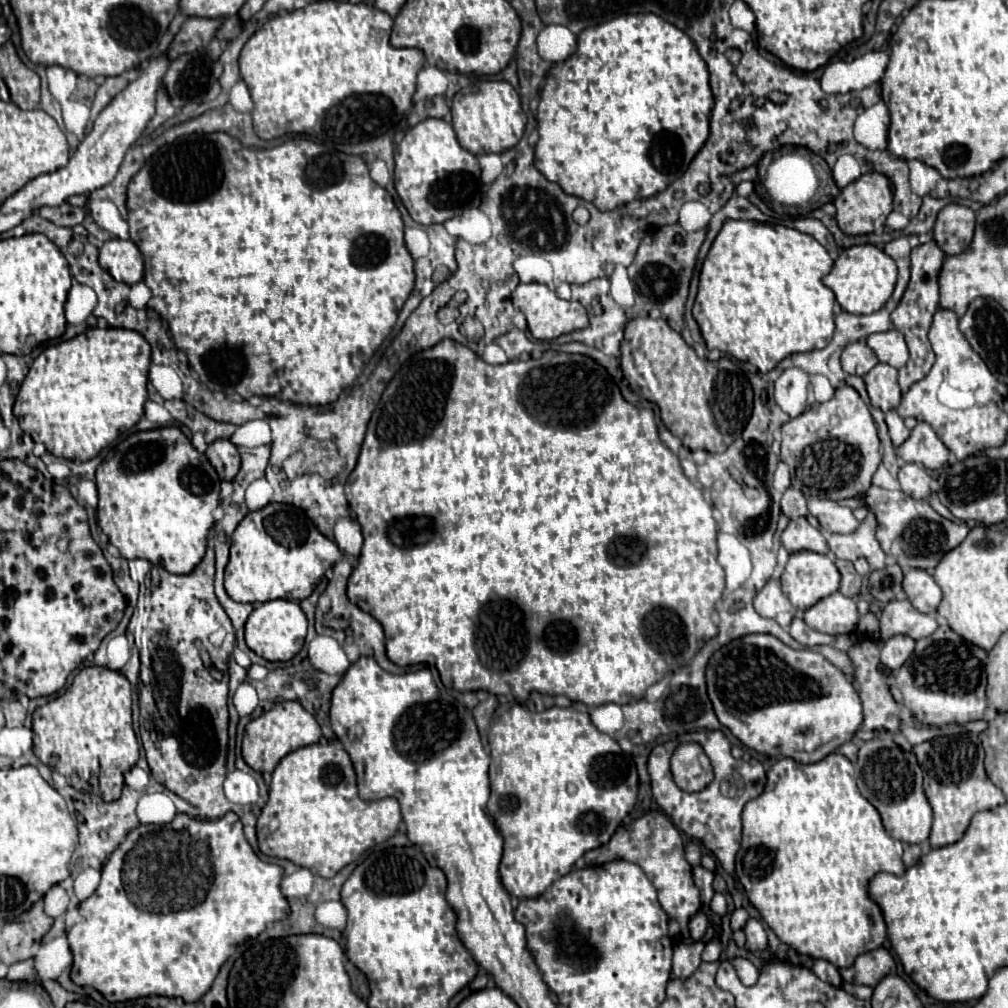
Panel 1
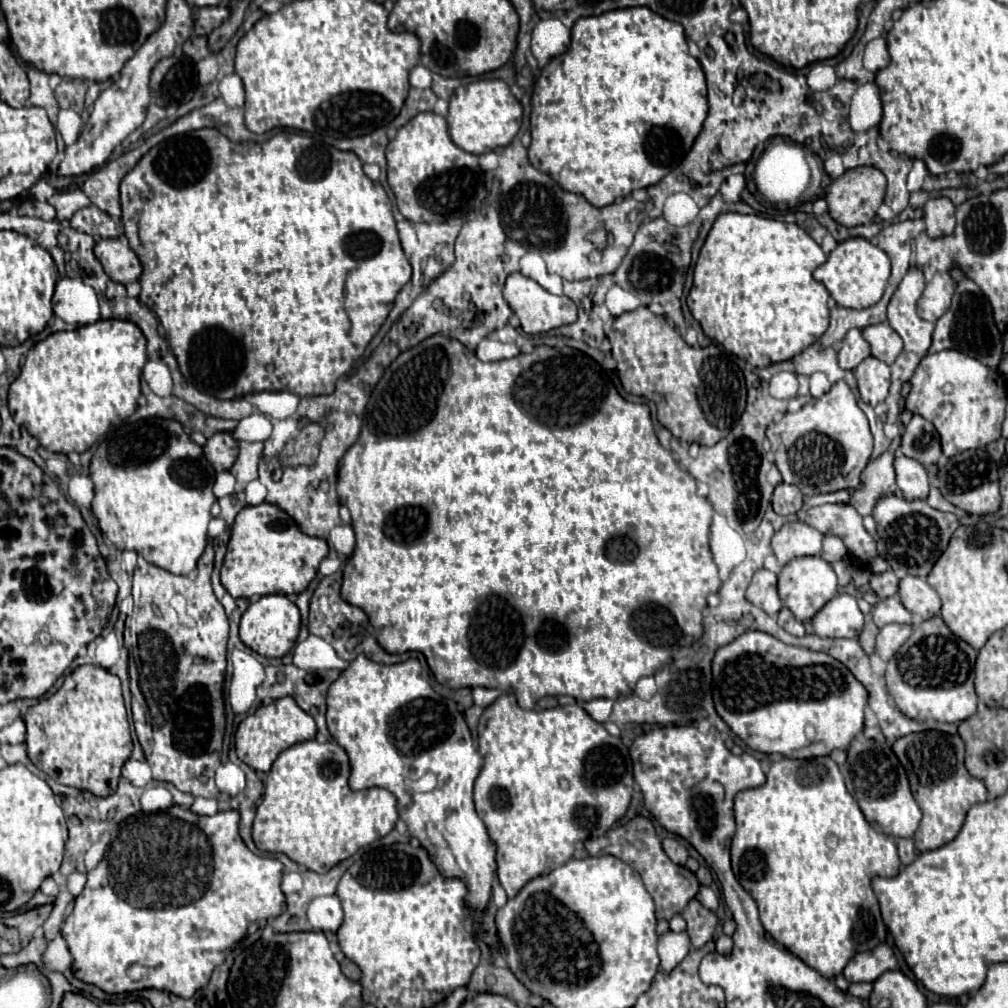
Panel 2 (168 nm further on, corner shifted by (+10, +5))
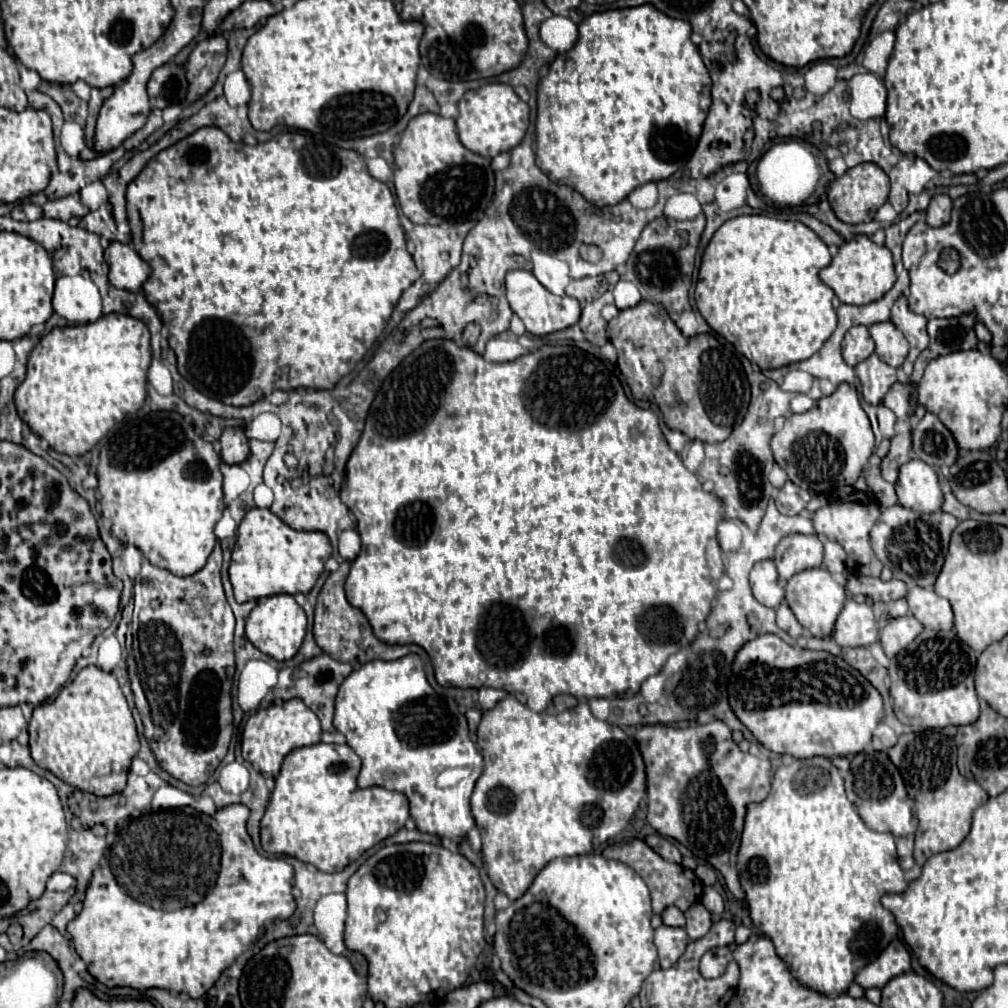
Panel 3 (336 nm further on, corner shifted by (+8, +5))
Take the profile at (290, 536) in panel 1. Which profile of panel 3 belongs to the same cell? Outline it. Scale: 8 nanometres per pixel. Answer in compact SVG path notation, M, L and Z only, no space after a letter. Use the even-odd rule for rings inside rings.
M250 509L238 525L236 545L232 549L230 583L238 603L272 597L280 593L308 593L318 575L324 571L324 561L330 557L330 539L320 531L296 531L288 527L270 509Z

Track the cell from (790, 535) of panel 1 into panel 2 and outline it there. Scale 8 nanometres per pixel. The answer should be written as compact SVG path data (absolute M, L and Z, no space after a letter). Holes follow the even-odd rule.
M786 523L774 537L772 549L778 565L784 567L788 561L806 555L820 555L824 535L806 523Z

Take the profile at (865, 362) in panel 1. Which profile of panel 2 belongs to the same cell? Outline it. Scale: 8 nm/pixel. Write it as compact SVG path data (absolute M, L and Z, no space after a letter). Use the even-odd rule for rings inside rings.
M850 329L840 345L838 351L838 363L842 369L854 369L862 359L870 355L870 345L862 337L860 329Z

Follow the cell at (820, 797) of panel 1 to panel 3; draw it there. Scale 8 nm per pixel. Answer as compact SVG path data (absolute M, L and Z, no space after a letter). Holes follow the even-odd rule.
M826 757L796 759L792 765L780 767L774 773L774 781L772 781L772 789L770 789L768 797L760 803L748 803L736 867L738 867L738 873L740 873L742 889L746 893L752 923L766 937L770 937L774 941L774 947L776 947L778 955L790 965L790 971L794 973L794 977L798 977L798 981L802 981L810 989L818 989L820 993L826 993L830 997L836 997L838 993L844 993L848 989L848 985L854 981L854 973L858 969L862 969L864 965L868 965L870 961L874 961L874 957L878 957L878 953L882 953L882 949L886 949L886 945L898 933L898 925L894 921L894 915L890 911L886 911L880 903L880 897L884 893L902 893L908 885L906 879L904 879L904 871L902 871L902 867L898 865L898 859L896 859L894 837L890 833L876 833L876 831L872 831L864 825L856 807L846 797L844 779L840 777L840 771Z

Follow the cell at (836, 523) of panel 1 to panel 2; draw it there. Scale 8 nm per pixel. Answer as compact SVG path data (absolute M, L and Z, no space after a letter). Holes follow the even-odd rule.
M822 505L808 511L806 523L824 535L836 535L844 541L854 561L870 565L876 553L876 537L864 529L862 515L852 505Z

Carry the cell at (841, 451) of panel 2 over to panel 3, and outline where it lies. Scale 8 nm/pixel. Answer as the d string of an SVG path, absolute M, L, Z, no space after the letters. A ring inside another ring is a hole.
M840 383L832 395L820 397L810 411L790 415L784 427L772 437L770 447L774 461L788 473L794 485L816 495L828 495L856 483L874 453L874 433L868 415L860 407L856 387Z

